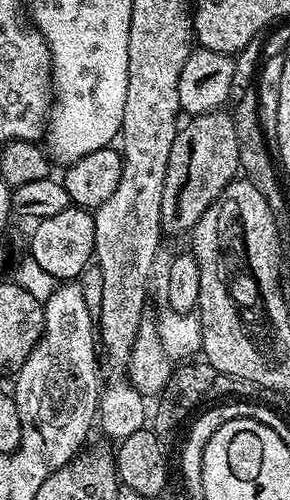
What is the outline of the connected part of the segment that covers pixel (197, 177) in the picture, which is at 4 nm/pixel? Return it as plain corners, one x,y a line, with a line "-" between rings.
224,111
189,116
182,127
177,128
174,147
170,147
170,163
166,167
166,183
162,191
161,230
165,234
191,234
202,211
222,195
228,184
237,180
240,172
238,135
231,116

